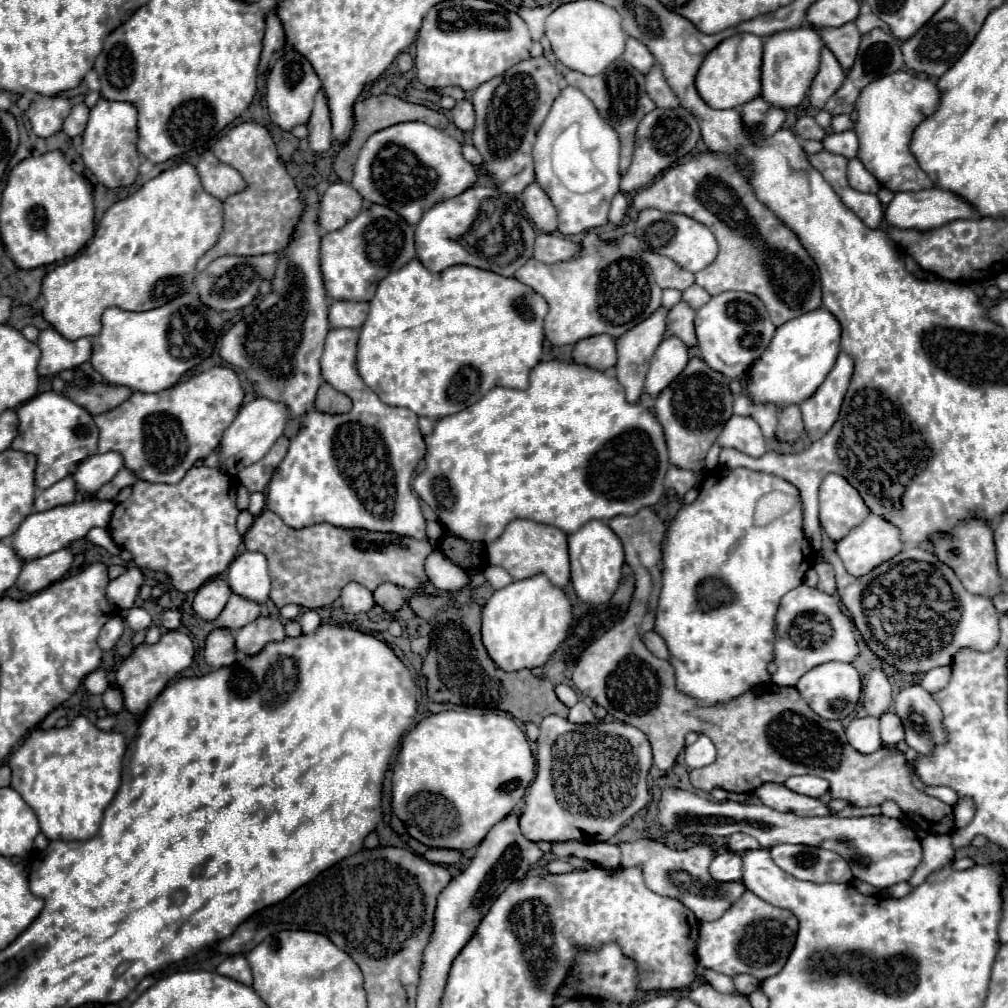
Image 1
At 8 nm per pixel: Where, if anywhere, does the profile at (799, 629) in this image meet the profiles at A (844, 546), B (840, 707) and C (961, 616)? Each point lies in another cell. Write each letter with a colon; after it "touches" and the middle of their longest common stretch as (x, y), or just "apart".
A: apart
B: touches (820, 664)
C: touches (846, 609)

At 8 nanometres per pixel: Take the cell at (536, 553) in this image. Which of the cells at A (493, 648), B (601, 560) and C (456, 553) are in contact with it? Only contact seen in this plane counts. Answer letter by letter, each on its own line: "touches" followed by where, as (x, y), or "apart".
A: touches (548, 579)
B: touches (568, 559)
C: touches (486, 555)

